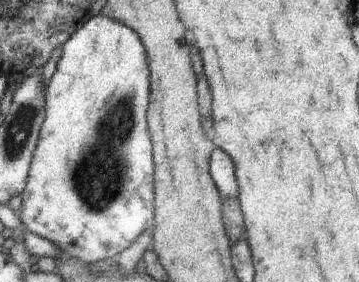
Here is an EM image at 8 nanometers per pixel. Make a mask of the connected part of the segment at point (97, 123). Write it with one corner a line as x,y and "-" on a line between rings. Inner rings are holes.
106,16
92,17
63,47
63,53
57,66
57,71
47,88
47,118
43,126
41,140
38,144
34,164
30,172
30,180
26,192
22,194
23,213
21,218
26,226
39,236
54,242
59,248
66,249
69,256
74,256
82,262
94,264
100,260
113,260
128,250
132,244
140,240
140,236
155,226
157,218
157,162
155,161
155,144
150,136
148,112
152,106
152,70
149,51
140,34
128,24

